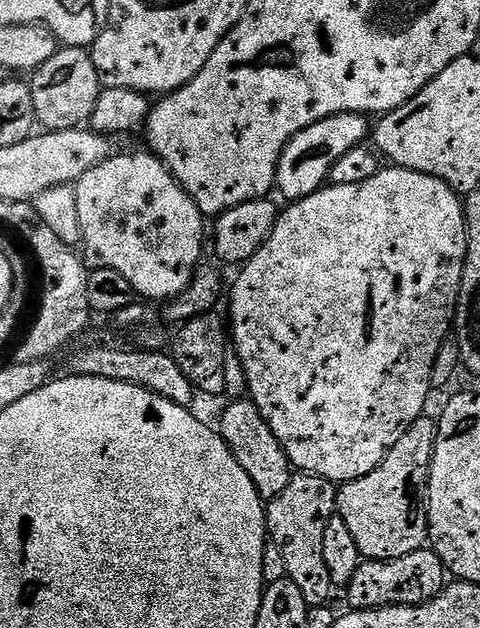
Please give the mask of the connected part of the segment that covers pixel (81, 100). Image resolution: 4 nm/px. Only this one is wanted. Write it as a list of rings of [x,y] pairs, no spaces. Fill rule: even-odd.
[[[65,46],[36,69],[31,76],[33,103],[36,106],[37,122],[49,132],[75,129],[87,124],[98,106],[102,84],[94,60],[86,49]]]

